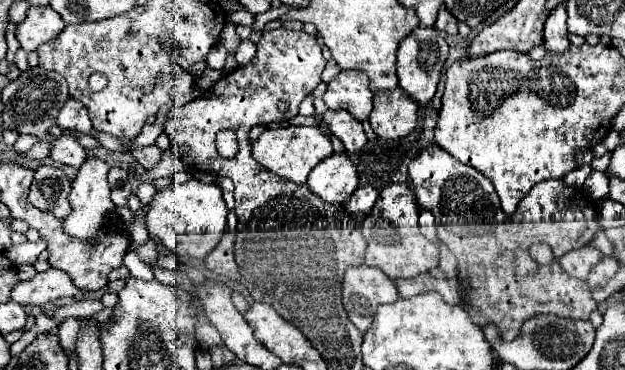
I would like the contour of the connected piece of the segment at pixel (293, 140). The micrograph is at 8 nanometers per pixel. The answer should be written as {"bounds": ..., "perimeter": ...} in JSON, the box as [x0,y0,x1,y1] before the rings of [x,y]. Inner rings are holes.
{"bounds":[253,126,333,184],"perimeter":[[[285,126],[285,128],[267,128],[255,142],[253,142],[253,158],[267,168],[269,172],[281,176],[283,180],[305,184],[309,172],[333,154],[331,138],[319,126]]]}

